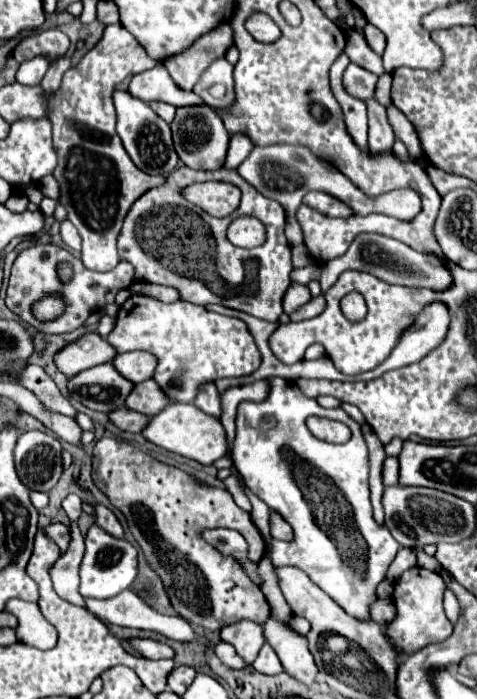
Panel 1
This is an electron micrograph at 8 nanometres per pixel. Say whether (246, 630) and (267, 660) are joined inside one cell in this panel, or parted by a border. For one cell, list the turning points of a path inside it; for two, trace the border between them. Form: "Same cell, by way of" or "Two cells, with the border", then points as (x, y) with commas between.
Two cells, with the border (252, 665), (253, 661), (256, 659), (256, 656), (258, 655), (258, 652), (260, 652), (262, 646), (267, 641)

